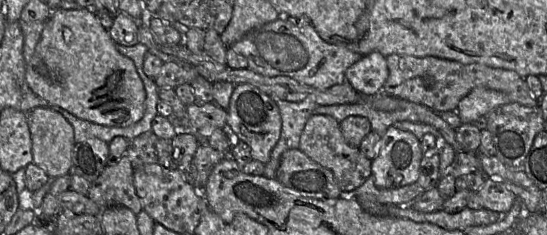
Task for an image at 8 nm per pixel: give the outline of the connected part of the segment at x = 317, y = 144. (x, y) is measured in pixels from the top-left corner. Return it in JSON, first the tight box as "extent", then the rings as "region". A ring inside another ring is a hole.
{"extent":[299,115,372,195],"region":[[[311,115],[300,136],[299,149],[313,161],[332,171],[343,194],[349,195],[353,193],[355,189],[360,187],[372,175],[372,161],[359,148],[352,147],[346,142],[340,128],[340,123],[329,115]]]}

